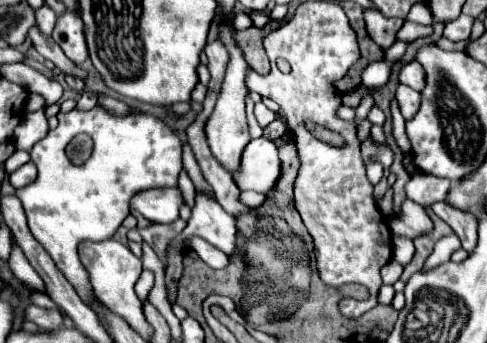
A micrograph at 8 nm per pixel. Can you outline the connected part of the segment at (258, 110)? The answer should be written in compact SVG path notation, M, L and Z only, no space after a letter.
M262 102L256 103L254 107L254 114L262 128L265 128L271 121L276 119L275 114L270 111Z

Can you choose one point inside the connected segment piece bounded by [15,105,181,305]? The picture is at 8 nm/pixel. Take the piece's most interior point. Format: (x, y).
(67, 203)

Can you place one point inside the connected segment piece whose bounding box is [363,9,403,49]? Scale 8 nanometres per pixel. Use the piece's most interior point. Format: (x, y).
(382, 30)

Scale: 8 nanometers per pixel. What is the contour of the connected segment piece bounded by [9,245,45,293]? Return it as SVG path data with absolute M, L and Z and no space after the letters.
M13 245L11 257L9 257L9 267L11 267L13 275L15 275L19 281L23 281L23 283L31 285L33 289L45 293L45 283L43 283L43 279L37 275L37 271L33 271L33 267L31 267L29 261L25 259L23 251L21 251L19 247L15 247L15 245Z

